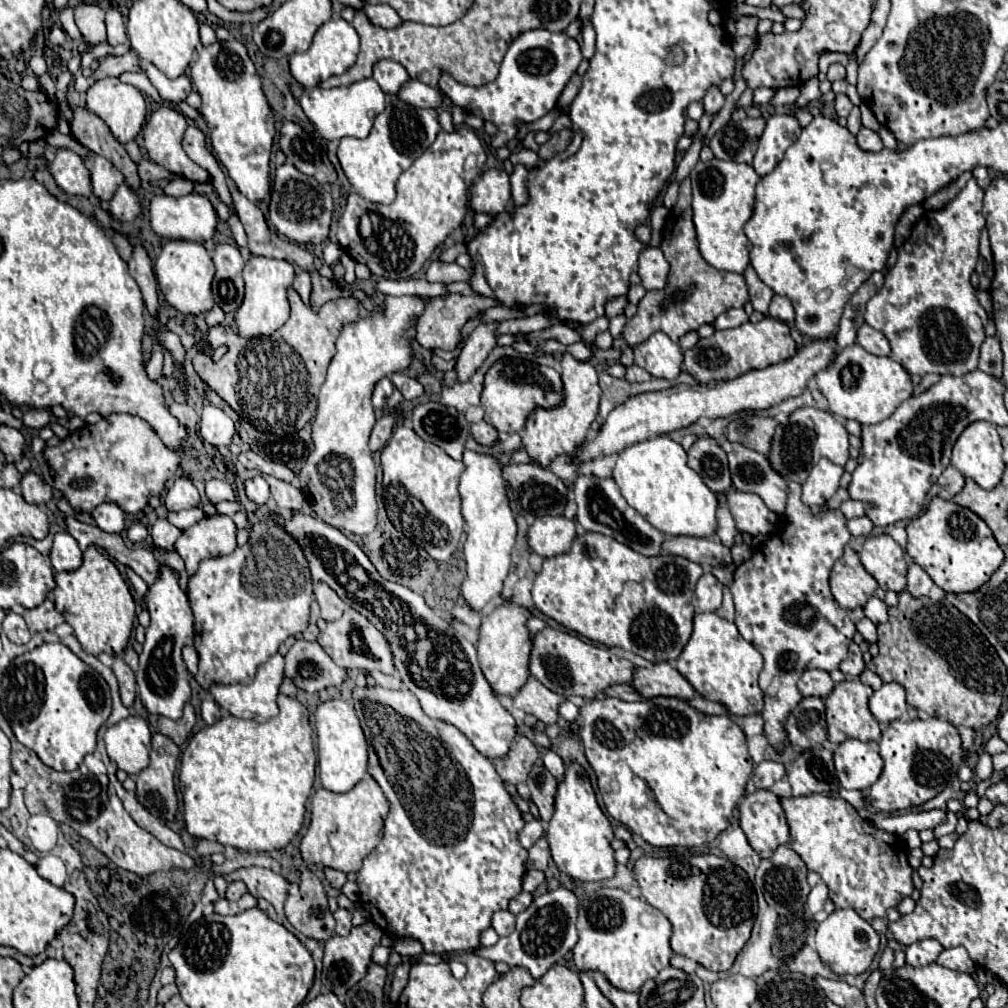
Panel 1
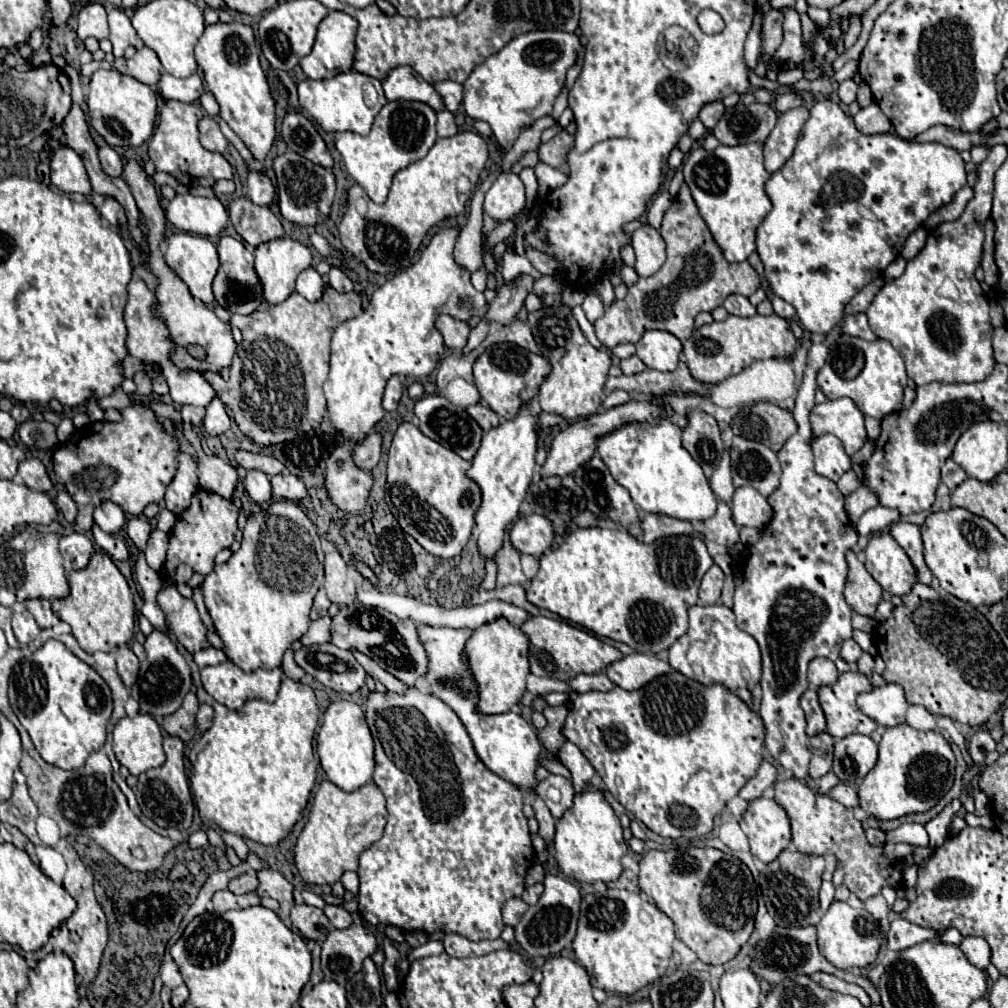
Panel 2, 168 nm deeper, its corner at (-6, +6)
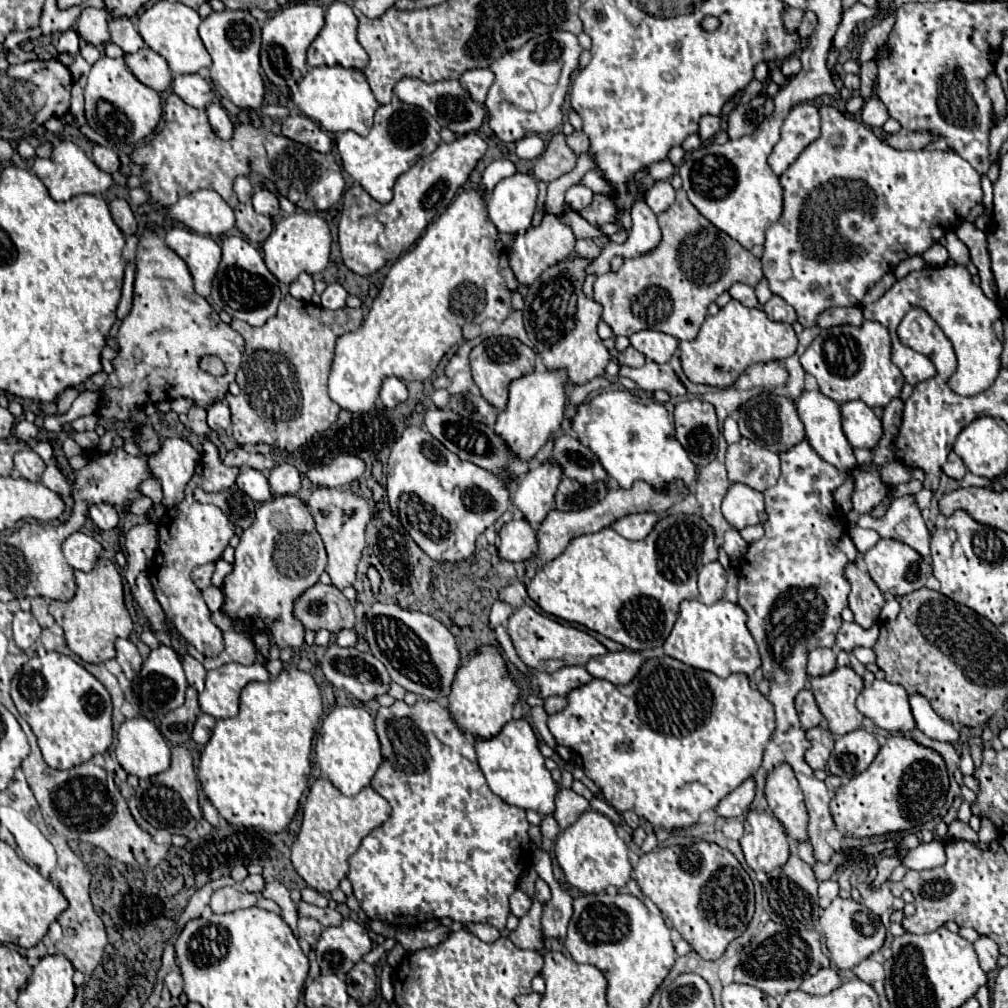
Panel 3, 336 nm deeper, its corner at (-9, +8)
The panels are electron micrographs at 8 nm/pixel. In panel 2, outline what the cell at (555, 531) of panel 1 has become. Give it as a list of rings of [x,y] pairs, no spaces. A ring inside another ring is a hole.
[[[529,514],[521,516],[513,522],[509,528],[509,538],[515,550],[521,554],[531,554],[531,556],[541,556],[553,542],[553,524],[539,516],[539,514]]]

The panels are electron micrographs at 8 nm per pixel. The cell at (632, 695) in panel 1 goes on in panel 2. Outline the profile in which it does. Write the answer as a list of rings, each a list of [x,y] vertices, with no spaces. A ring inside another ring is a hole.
[[[599,672],[599,674],[577,674],[567,684],[573,688],[575,694],[583,694],[589,690],[609,692],[615,686],[615,684],[611,684],[611,680],[607,680],[607,676],[603,676],[603,672]]]

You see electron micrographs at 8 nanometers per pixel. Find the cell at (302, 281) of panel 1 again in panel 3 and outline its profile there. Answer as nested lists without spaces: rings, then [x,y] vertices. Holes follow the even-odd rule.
[[[302,272],[300,278],[298,278],[294,284],[290,284],[288,292],[290,292],[294,298],[298,298],[298,300],[310,302],[310,298],[312,298],[312,294],[314,294],[314,280],[312,280],[312,276],[306,274],[306,272]]]

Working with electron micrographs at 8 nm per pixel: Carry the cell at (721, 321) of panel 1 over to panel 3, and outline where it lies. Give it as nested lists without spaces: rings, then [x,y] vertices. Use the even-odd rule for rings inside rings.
[[[734,284],[728,292],[730,292],[730,296],[732,296],[734,300],[742,302],[742,304],[748,306],[748,308],[756,308],[756,306],[758,306],[758,298],[756,298],[752,286],[746,286],[746,284]]]

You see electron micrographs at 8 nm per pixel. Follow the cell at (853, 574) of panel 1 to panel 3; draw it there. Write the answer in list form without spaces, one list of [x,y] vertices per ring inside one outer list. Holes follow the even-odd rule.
[[[854,562],[846,566],[846,578],[850,580],[850,594],[848,594],[848,606],[854,612],[856,624],[862,628],[870,628],[884,606],[884,594],[876,586],[876,582],[870,578],[868,572],[862,572]]]

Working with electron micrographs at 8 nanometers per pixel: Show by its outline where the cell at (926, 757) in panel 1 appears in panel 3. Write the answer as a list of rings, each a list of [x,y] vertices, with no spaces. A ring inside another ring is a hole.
[[[892,734],[866,772],[840,786],[832,798],[832,816],[846,836],[876,836],[906,832],[938,816],[948,792],[944,758],[914,738]]]

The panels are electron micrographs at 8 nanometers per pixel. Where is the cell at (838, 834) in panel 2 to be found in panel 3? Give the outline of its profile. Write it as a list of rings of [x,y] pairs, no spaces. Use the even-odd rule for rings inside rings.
[[[788,764],[776,766],[766,780],[766,798],[770,812],[782,822],[786,834],[796,842],[808,840],[808,810],[802,788]]]

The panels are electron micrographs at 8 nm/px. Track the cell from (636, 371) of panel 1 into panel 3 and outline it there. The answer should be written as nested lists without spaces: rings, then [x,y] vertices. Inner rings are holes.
[[[630,346],[630,348],[626,348],[624,352],[618,354],[618,362],[620,362],[620,366],[630,366],[630,368],[634,368],[634,366],[644,366],[644,364],[646,364],[646,358],[644,358],[638,350],[634,350],[634,348]]]

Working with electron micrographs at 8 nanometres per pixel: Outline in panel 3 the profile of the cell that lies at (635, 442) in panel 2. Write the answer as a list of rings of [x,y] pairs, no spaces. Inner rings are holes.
[[[628,390],[602,392],[588,404],[578,406],[572,428],[576,430],[578,440],[600,458],[604,470],[620,488],[630,488],[636,480],[644,480],[656,490],[666,490],[674,480],[680,480],[690,488],[690,484],[698,480],[696,464],[676,440],[670,412],[658,402],[638,398]]]

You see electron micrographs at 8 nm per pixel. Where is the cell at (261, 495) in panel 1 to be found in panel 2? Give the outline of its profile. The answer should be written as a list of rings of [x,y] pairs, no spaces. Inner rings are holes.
[[[249,470],[245,476],[245,490],[253,502],[269,502],[271,500],[271,482],[269,476],[259,470]]]

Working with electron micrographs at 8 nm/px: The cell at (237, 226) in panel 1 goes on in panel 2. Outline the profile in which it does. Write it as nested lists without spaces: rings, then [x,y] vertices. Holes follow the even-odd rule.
[[[203,116],[199,122],[199,132],[201,132],[201,144],[207,150],[213,152],[225,152],[225,148],[229,146],[229,142],[225,140],[225,136],[221,134],[219,124],[215,122],[215,118],[211,116]]]

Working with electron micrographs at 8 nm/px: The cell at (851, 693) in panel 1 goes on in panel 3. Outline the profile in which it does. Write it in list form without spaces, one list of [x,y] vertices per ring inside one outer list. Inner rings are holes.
[[[844,666],[826,676],[810,678],[810,688],[832,734],[842,736],[862,728],[864,714],[856,708],[856,696],[864,688],[864,682],[852,668]]]

